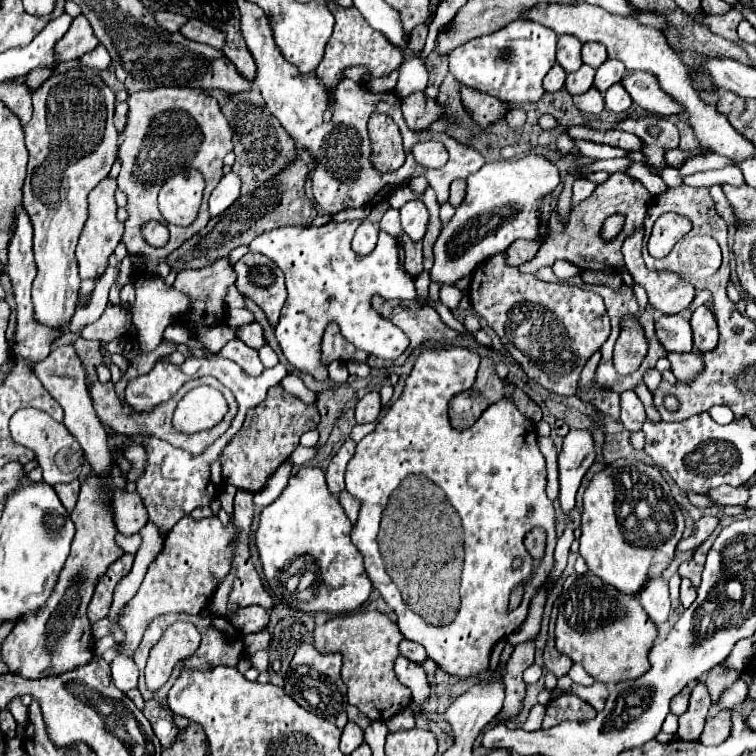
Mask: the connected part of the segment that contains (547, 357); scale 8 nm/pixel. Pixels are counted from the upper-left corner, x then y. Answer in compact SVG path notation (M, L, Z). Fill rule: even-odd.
M498 253L476 267L468 295L472 301L472 309L480 317L484 317L486 323L496 331L508 355L520 365L520 369L544 389L564 397L576 395L582 367L610 335L608 313L598 293L584 291L576 285L566 283L540 283L534 275L524 275L518 271L518 267L510 267L506 263L506 253Z

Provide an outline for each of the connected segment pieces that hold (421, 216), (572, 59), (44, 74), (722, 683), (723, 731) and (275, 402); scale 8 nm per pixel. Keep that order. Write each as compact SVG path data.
M418 199L408 201L400 209L400 219L402 219L402 227L410 235L410 239L422 239L426 235L429 214L422 201L418 201Z
M560 35L558 39L558 63L564 67L566 73L578 71L582 65L580 59L580 47L582 43L570 35Z
M54 63L54 67L38 67L38 69L34 69L34 71L30 71L30 75L26 75L24 77L24 81L26 81L26 85L30 87L30 93L32 91L36 91L52 73L54 73L54 69L58 67L58 63Z
M716 665L714 671L710 671L710 675L706 677L706 687L710 691L710 699L712 699L712 705L718 703L718 699L722 697L722 691L732 685L736 679L740 677L740 673L732 671L732 673L726 673L722 665Z
M720 711L718 715L708 717L704 733L700 735L700 743L706 743L706 746L723 743L730 735L730 727L730 711Z
M280 385L272 387L258 407L252 407L246 413L242 429L230 439L226 451L222 451L223 478L227 485L235 486L242 491L258 493L266 485L268 477L290 457L298 447L300 435L316 429L320 415L316 405L306 405L298 397L284 391Z

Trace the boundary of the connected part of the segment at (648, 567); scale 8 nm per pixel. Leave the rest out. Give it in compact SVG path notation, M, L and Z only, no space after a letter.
M618 459L590 479L584 491L580 525L580 555L588 569L622 593L636 595L642 589L640 603L656 625L662 625L670 611L668 581L658 575L674 559L676 545L684 531L682 511L670 493L670 485L660 467L644 461Z

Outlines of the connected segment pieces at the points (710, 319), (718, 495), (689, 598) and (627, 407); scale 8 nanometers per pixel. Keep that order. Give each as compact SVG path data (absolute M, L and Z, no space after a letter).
M700 305L692 313L690 323L694 331L694 349L700 353L714 349L718 343L718 325L716 325L712 309L706 305Z
M722 485L710 491L708 499L712 501L712 505L744 505L748 501L748 489L744 485L742 487Z
M682 579L682 587L680 587L680 601L682 601L682 605L684 607L690 607L694 603L696 595L698 593L696 593L694 585L690 583L690 579Z
M624 391L620 395L620 407L622 407L622 415L620 421L624 423L624 427L628 431L638 431L646 419L646 411L642 401L636 397L634 391Z

